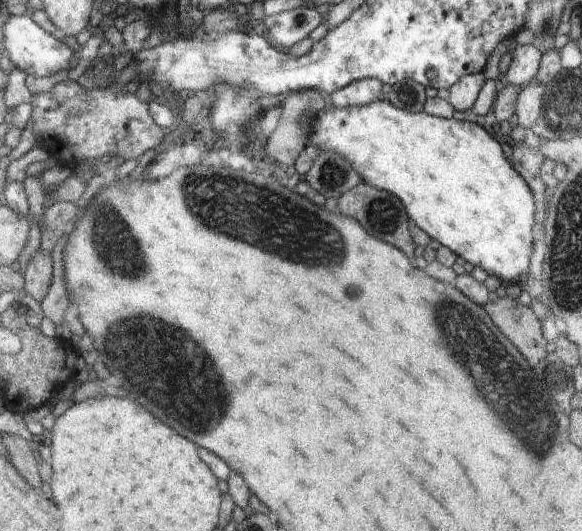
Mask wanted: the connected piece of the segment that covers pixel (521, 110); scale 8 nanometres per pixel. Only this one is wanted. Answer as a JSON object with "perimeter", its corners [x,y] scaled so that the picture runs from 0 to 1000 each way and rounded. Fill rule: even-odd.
{"perimeter":[[[918,151],[909,154],[888,181],[885,196],[885,218],[888,218],[888,239],[902,241],[907,249],[930,218],[933,200],[933,177],[938,171],[936,151]]]}

